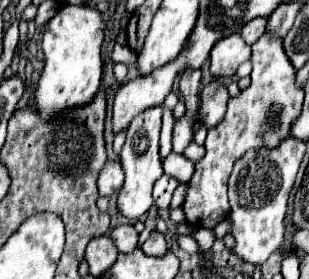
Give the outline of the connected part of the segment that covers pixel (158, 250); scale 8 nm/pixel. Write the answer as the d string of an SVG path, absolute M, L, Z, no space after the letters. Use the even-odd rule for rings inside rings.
M153 232L145 244L141 246L141 250L147 254L147 256L163 256L167 252L167 246L165 246L165 236L161 232Z

